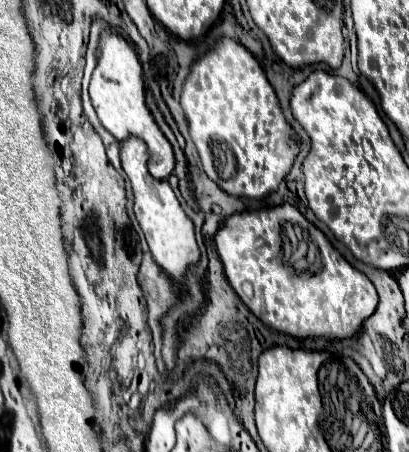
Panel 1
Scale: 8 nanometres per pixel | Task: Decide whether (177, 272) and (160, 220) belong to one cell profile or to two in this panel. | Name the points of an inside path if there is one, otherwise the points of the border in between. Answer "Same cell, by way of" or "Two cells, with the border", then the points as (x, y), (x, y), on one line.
Same cell, by way of (171, 246)

